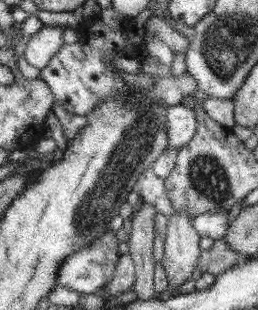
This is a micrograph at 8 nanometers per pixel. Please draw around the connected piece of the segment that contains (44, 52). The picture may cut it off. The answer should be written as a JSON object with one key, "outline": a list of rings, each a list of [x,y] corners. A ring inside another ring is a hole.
{"outline":[[[43,26],[38,32],[34,33],[26,44],[24,60],[30,66],[42,70],[52,56],[60,50],[63,45],[63,26]]]}

